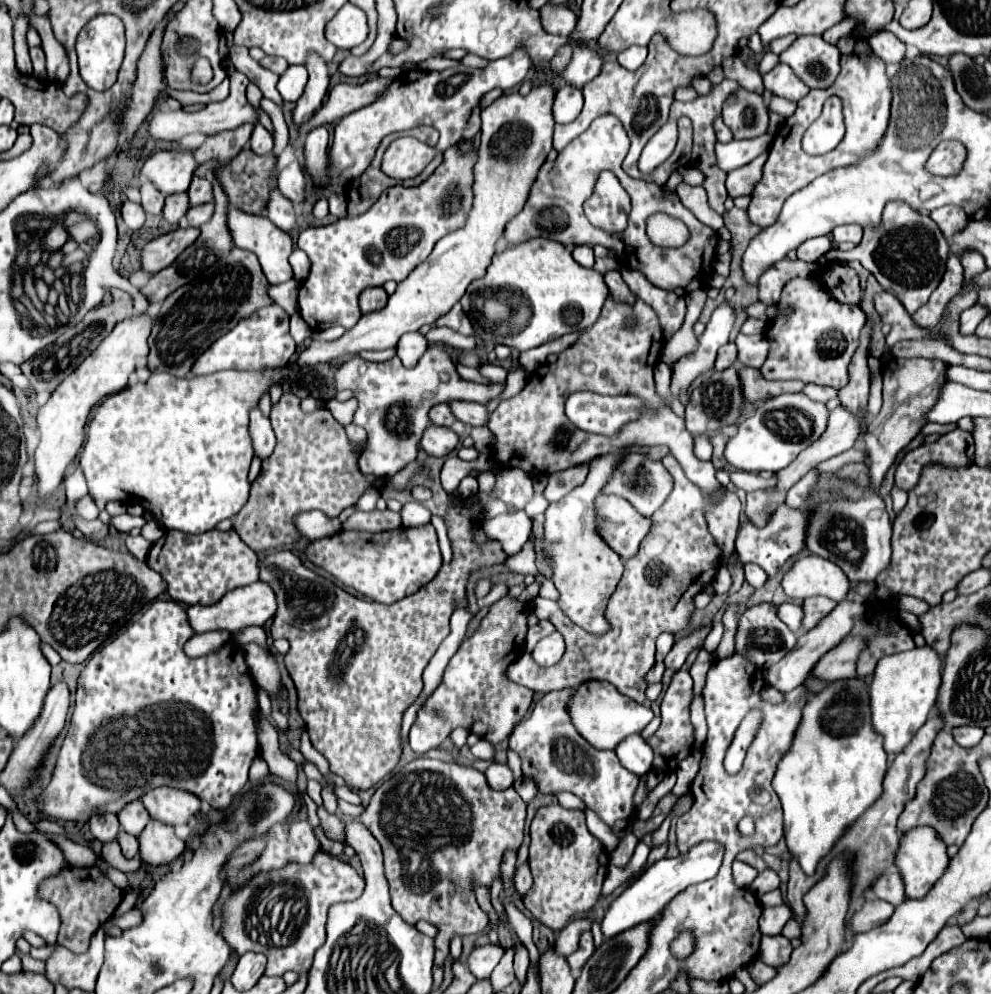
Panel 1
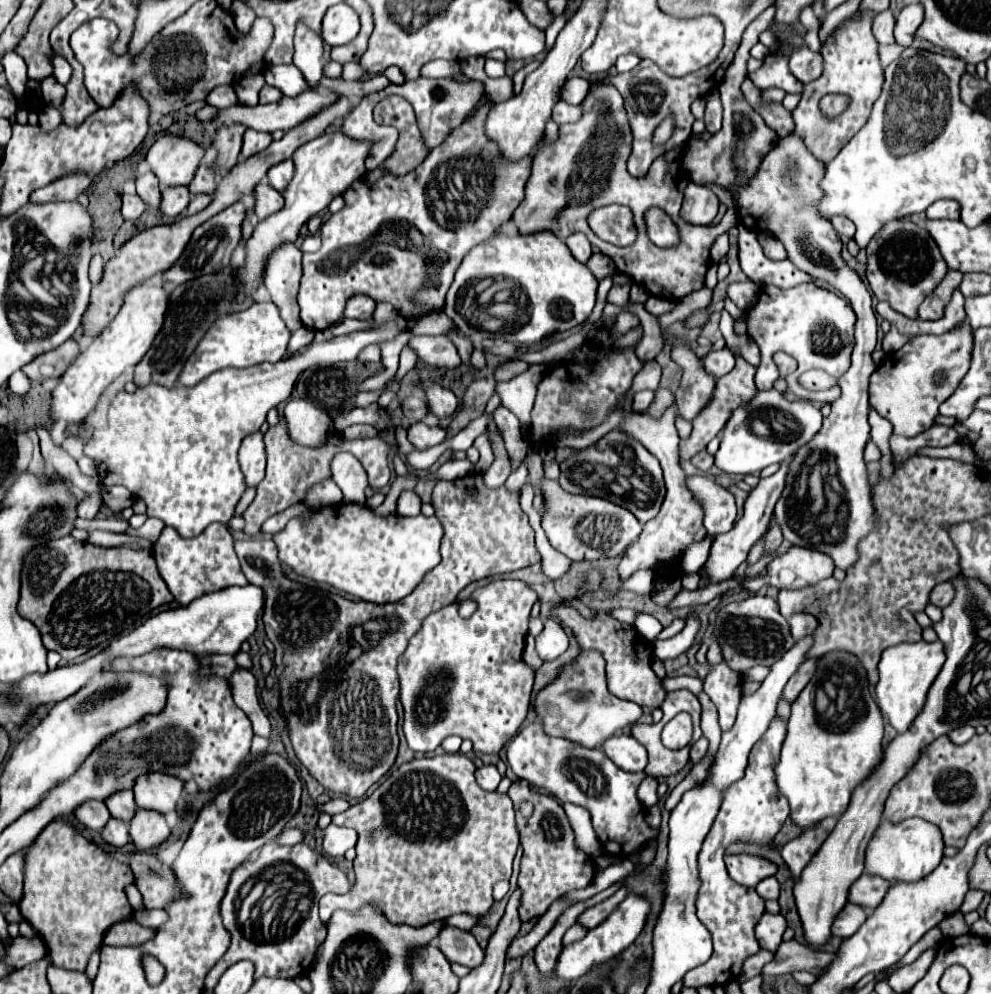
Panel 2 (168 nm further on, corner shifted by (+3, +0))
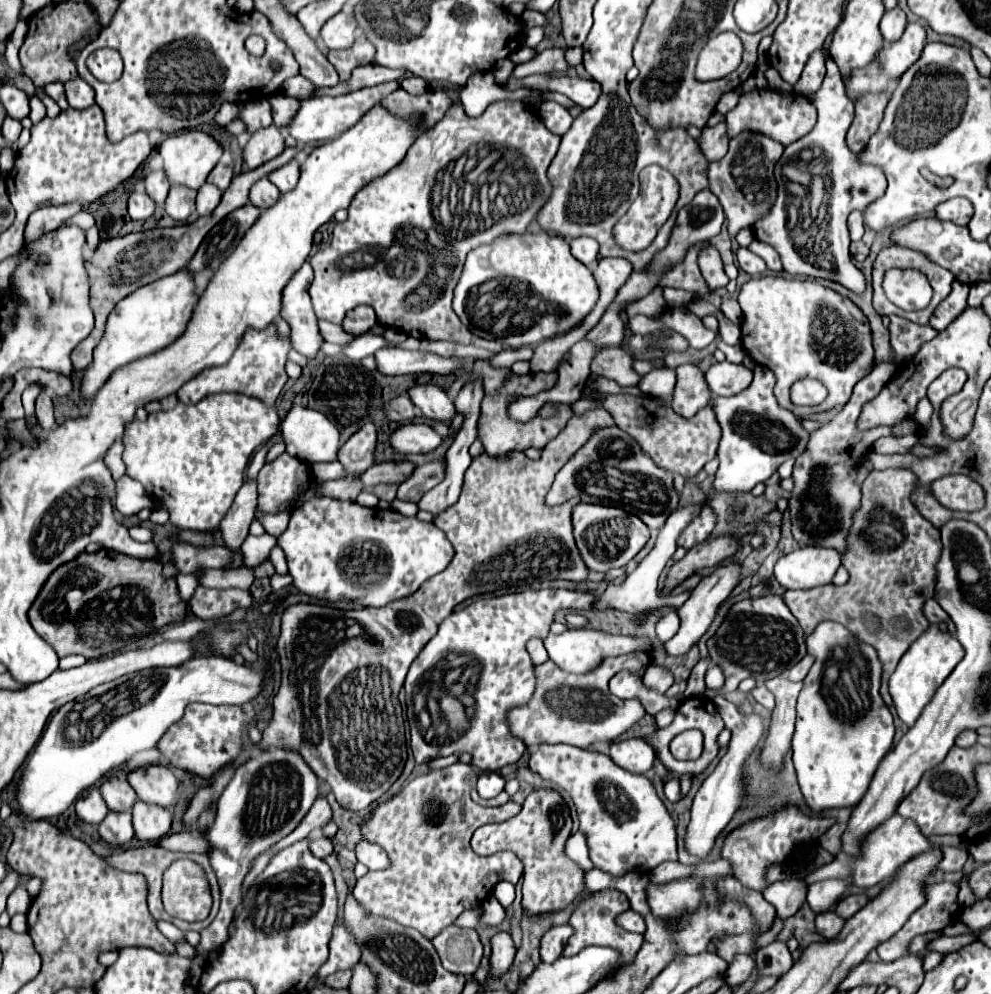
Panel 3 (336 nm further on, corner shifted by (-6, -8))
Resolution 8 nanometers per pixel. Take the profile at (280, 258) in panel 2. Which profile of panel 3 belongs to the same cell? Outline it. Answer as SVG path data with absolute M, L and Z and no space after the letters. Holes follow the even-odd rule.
M306 261L284 287L280 317L290 325L292 347L302 355L316 357L320 343L324 339L318 333L318 321L308 297L310 281L312 281L312 267Z

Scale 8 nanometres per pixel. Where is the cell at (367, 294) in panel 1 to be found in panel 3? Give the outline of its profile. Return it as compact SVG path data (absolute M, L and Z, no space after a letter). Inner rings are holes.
M360 305L360 307L352 309L352 311L348 311L348 315L344 317L342 327L344 327L344 331L348 331L352 335L362 335L370 327L374 327L376 323L378 323L378 319L376 319L374 309L368 307L368 305Z

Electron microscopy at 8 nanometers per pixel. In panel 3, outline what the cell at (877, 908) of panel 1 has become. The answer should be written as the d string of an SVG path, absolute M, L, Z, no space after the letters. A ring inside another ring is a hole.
M832 911L816 917L816 927L818 927L818 931L820 931L826 939L838 937L844 925L846 925L846 921L844 921L842 917L838 917L836 913L832 913Z

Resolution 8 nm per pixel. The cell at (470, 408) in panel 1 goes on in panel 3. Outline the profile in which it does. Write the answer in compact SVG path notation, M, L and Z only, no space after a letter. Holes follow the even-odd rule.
M414 385L410 391L412 403L432 421L452 421L456 415L454 401L438 385Z

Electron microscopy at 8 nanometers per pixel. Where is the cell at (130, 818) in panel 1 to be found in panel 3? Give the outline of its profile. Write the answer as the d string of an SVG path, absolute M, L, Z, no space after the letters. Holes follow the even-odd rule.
M120 777L106 781L100 789L102 789L102 797L104 797L108 809L116 811L116 813L130 811L138 799L136 791L128 785L128 781L120 779Z

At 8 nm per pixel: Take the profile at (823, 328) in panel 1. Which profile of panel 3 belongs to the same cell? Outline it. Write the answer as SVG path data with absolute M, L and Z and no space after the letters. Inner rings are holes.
M756 277L750 279L748 283L742 285L738 293L738 303L742 307L742 347L744 351L758 363L768 367L776 375L776 385L774 385L774 397L784 409L792 409L796 417L804 417L810 413L822 413L830 411L838 405L844 405L850 395L854 385L870 371L872 361L874 361L874 347L872 347L872 333L870 325L864 317L864 313L850 301L844 299L842 295L834 293L832 289L824 289L818 283L812 281L788 281L782 277ZM812 377L818 379L826 385L828 397L822 405L816 407L800 407L794 405L790 399L790 387L798 379Z

